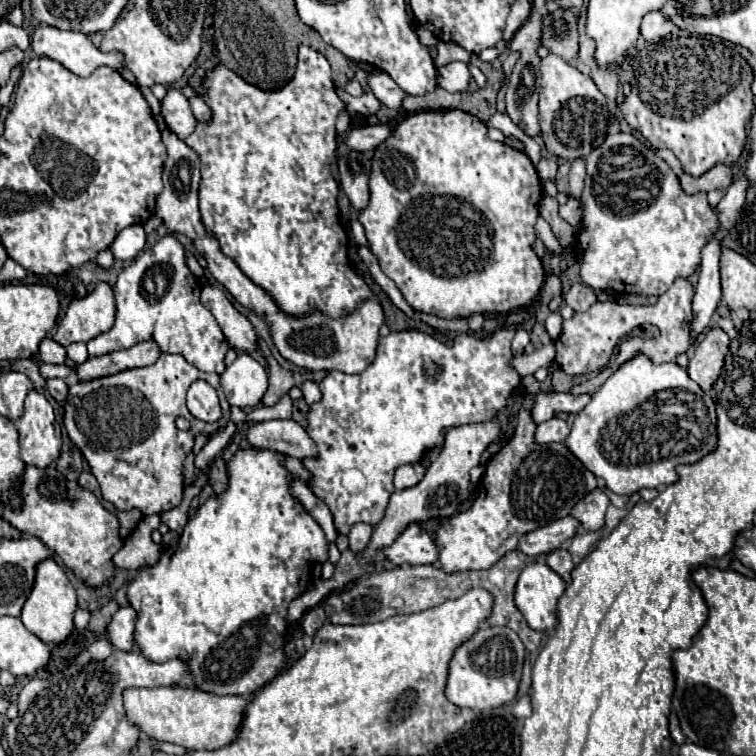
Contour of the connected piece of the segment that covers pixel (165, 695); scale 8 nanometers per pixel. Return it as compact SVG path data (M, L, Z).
M182 686L126 688L122 698L128 722L134 722L140 732L154 740L172 742L188 750L218 750L234 742L248 704L242 696L216 696Z

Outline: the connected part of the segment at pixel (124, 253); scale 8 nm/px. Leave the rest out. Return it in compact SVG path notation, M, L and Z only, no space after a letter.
M134 224L118 234L110 250L118 260L128 260L128 258L136 258L144 250L144 244L146 244L144 228L142 224Z

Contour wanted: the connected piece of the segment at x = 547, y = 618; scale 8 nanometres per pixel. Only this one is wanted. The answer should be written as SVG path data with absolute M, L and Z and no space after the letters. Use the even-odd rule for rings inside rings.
M542 560L526 566L516 582L514 602L530 628L546 632L556 626L556 604L566 584Z

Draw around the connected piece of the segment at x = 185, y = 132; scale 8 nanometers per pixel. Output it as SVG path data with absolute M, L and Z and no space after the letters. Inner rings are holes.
M174 88L168 90L168 94L162 100L160 114L164 122L170 126L170 130L174 130L174 134L178 134L178 138L182 140L186 140L196 126L196 118L192 116L190 104L180 90L174 90Z

